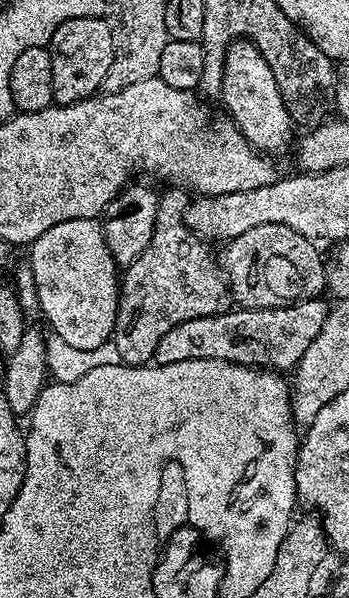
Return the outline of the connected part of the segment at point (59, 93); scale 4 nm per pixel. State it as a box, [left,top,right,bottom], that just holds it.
[48,16,114,104]

